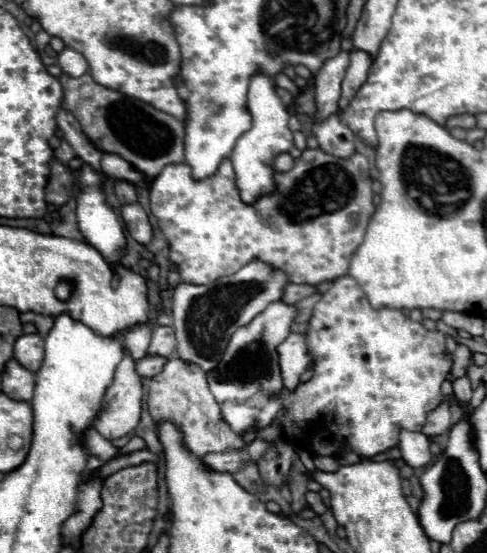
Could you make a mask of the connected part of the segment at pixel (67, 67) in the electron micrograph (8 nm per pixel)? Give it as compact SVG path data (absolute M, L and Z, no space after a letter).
M65 48L65 50L59 54L57 62L59 62L59 68L61 68L65 74L73 76L73 78L79 78L79 76L83 76L83 74L87 72L87 60L85 60L79 52L75 52L73 48Z

